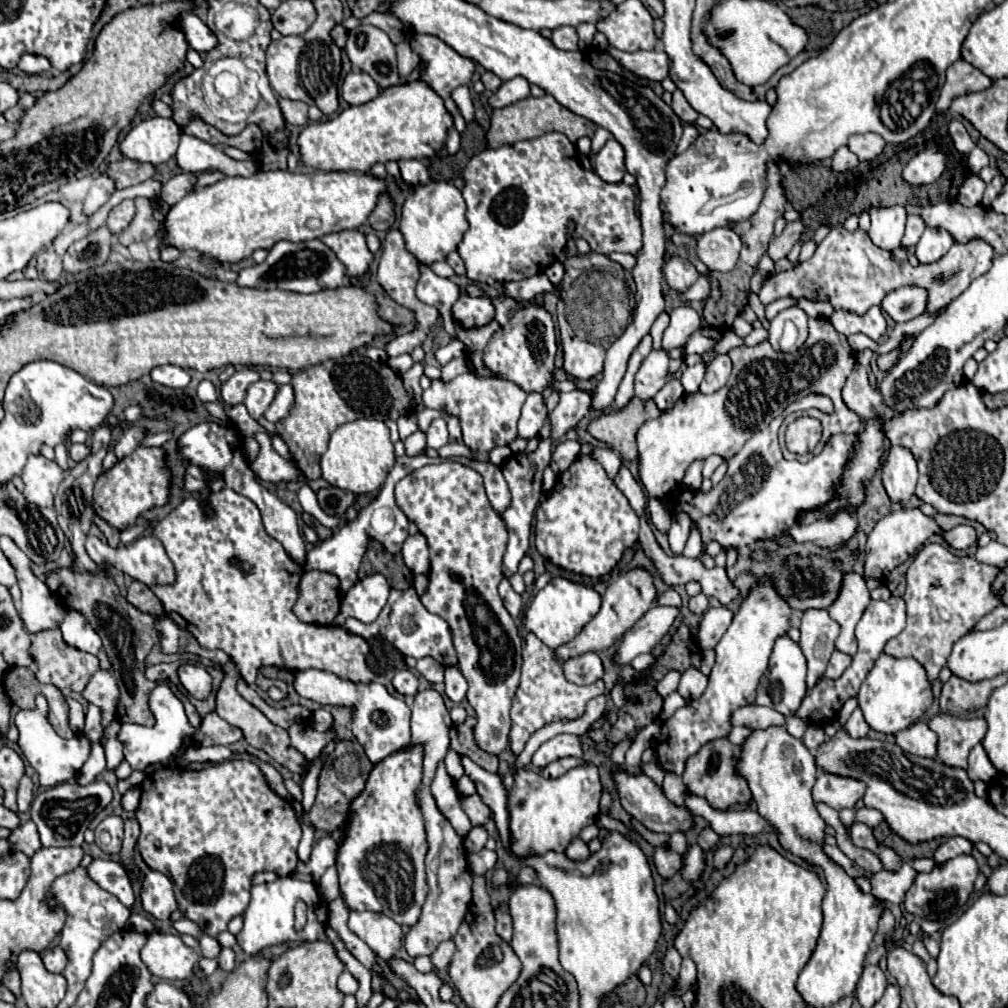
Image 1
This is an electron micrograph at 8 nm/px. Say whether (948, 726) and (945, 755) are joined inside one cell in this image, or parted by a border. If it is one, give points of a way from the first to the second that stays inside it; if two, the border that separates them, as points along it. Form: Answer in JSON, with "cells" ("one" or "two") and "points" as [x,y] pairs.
{"cells":"one","points":[[949,741]]}

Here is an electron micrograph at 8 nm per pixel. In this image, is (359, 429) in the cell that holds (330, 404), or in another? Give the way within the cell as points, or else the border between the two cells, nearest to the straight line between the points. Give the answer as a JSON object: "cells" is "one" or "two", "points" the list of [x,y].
{"cells":"two","points":[[321,477],[321,466],[319,463],[322,454],[327,450],[330,436],[336,428],[339,428],[342,424],[362,418],[385,421]]}

